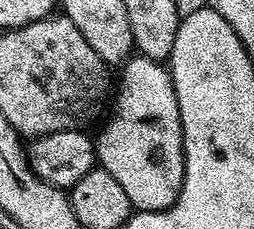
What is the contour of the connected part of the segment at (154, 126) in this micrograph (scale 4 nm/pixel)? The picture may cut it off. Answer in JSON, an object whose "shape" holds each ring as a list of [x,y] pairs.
{"shape":[[[136,54],[122,64],[123,84],[111,111],[111,120],[95,139],[97,163],[125,189],[135,211],[164,211],[177,201],[183,188],[183,126],[175,86],[171,83],[170,70],[160,60]]]}

